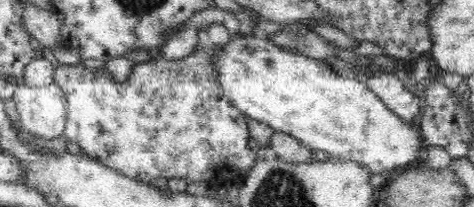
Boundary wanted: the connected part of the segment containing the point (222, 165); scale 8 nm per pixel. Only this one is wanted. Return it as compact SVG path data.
M221 22L206 24L198 30L199 47L195 53L180 60L166 60L153 55L148 61L134 63L124 81L116 82L106 70L86 68L80 63L54 62L53 83L66 95L67 124L64 137L76 142L83 154L98 160L103 166L126 176L129 180L150 182L157 178L167 181L185 179L188 186L205 182L212 189L228 182L244 183L254 168L255 146L249 136L247 117L239 112L216 83L216 73L210 65L210 54L230 40L229 30Z

